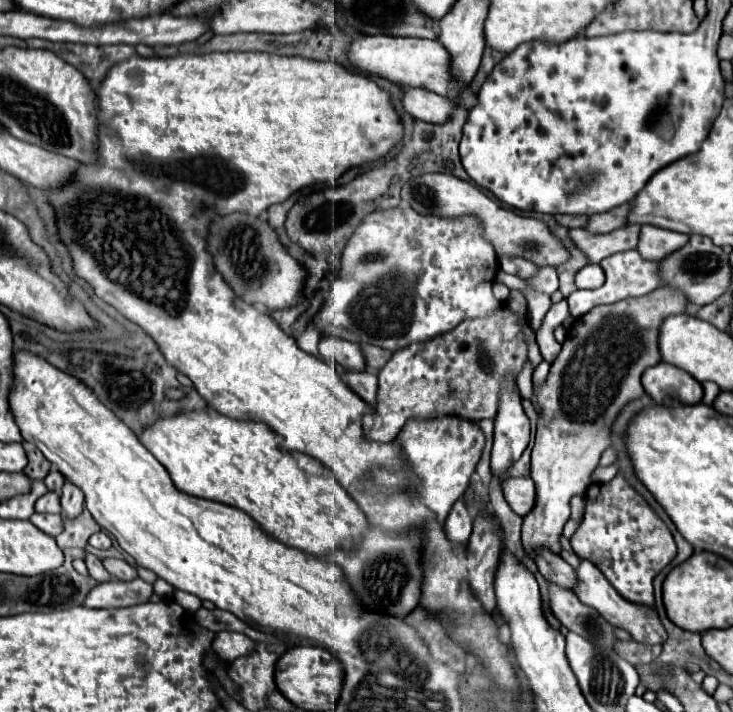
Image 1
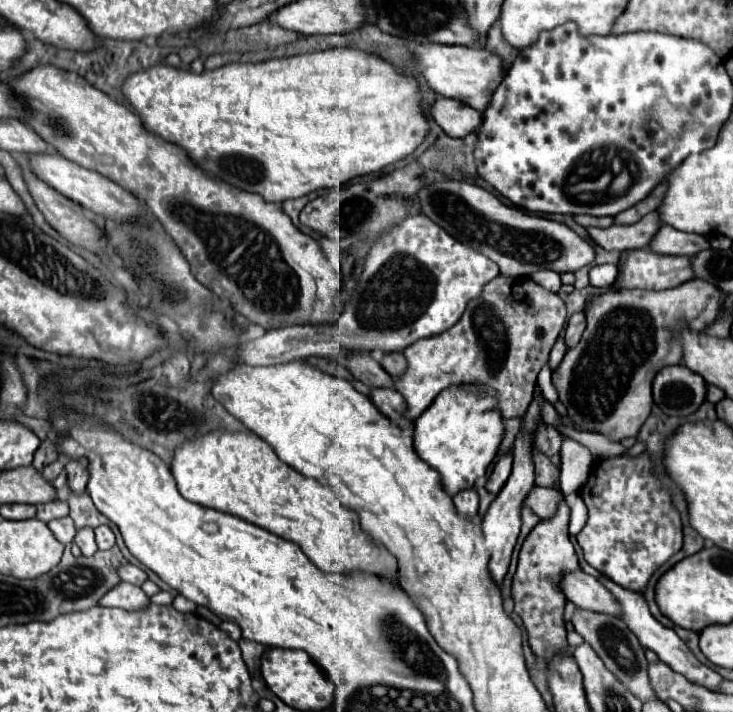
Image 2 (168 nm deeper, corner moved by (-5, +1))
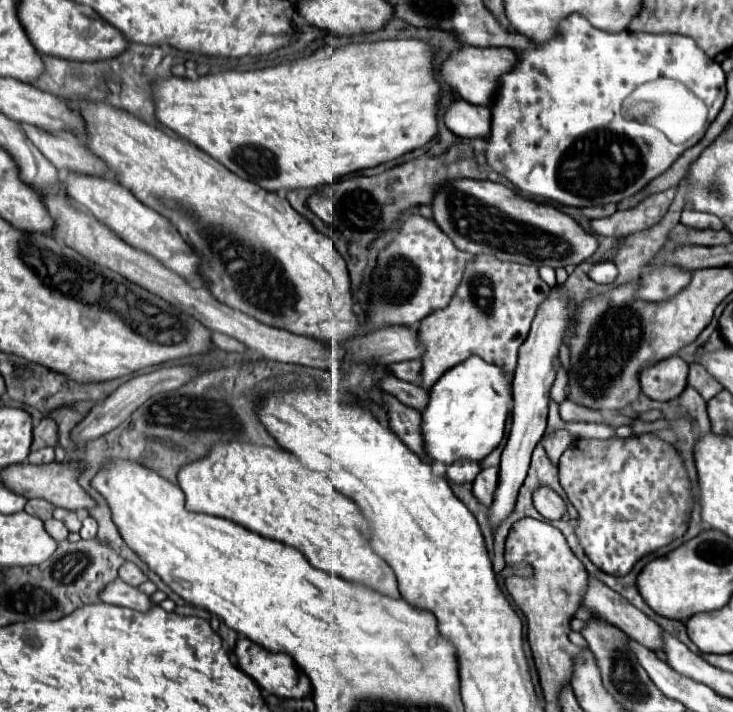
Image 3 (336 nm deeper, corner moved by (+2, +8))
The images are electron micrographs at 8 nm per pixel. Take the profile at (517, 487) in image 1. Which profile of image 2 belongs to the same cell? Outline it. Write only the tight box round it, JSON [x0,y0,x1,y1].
[526,487,562,519]

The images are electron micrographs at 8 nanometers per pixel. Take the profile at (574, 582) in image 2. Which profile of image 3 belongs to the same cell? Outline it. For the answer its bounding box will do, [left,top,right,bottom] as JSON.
[581,578,663,650]

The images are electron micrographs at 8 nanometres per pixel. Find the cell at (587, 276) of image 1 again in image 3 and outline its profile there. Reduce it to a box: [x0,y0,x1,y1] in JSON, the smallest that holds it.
[587,260,617,284]

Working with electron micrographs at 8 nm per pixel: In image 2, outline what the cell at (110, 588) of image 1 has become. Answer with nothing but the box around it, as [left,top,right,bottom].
[102,583,150,611]

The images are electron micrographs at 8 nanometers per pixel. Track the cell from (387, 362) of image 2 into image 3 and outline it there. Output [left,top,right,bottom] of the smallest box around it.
[389,360,421,384]

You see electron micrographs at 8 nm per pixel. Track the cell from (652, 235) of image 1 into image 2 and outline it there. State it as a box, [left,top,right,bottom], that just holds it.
[650,225,710,255]

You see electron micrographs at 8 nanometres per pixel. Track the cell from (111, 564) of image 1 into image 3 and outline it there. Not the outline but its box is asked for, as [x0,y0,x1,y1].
[119,562,147,586]

